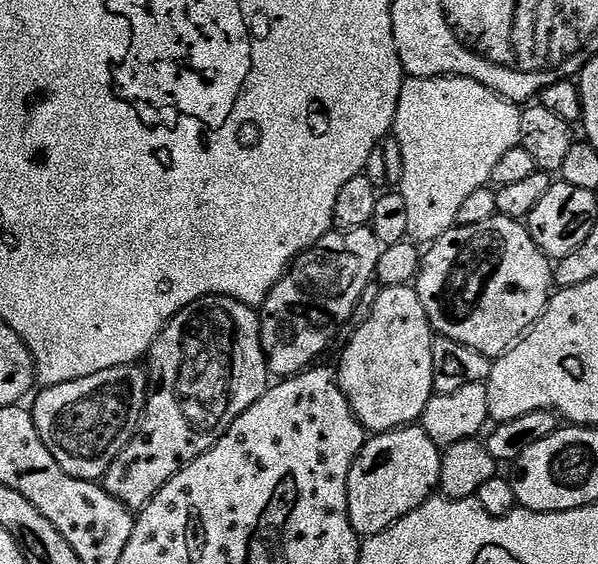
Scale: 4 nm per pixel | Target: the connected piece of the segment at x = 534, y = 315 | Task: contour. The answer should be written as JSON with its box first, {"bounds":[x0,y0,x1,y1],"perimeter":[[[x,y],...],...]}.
{"bounds":[414,216,554,360],"perimeter":[[[500,216],[487,228],[477,229],[470,234],[472,235],[470,235],[469,238],[464,238],[461,242],[455,242],[455,240],[452,239],[453,235],[447,233],[431,243],[431,245],[427,247],[428,254],[426,250],[426,253],[423,255],[420,264],[420,273],[416,275],[414,289],[416,295],[420,298],[422,308],[426,312],[428,323],[431,324],[433,331],[435,331],[439,337],[441,334],[442,337],[449,338],[450,341],[457,342],[460,346],[469,346],[470,349],[477,350],[480,354],[485,354],[485,356],[488,357],[488,360],[495,360],[507,354],[517,342],[521,341],[521,339],[535,327],[545,310],[548,309],[548,303],[554,293],[554,287],[552,287],[553,263],[550,261],[548,255],[542,253],[542,251],[536,247],[536,241],[532,239],[532,235],[528,233],[527,229],[525,229],[519,221]]]}

